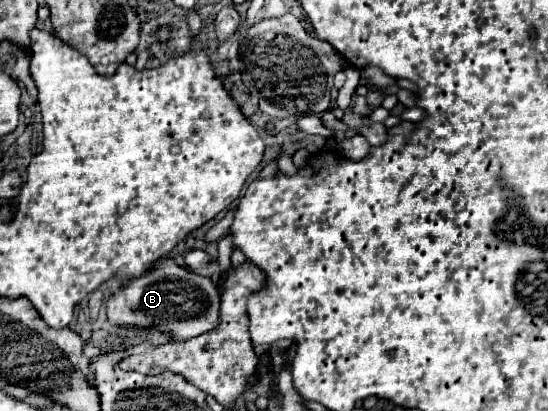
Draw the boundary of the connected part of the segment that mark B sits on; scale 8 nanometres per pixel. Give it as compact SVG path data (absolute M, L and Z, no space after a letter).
M164 258L156 266L148 268L148 272L112 292L106 302L108 322L144 328L154 326L156 330L170 334L174 340L186 340L216 330L220 324L218 310L220 294L210 278L180 268L172 258Z

